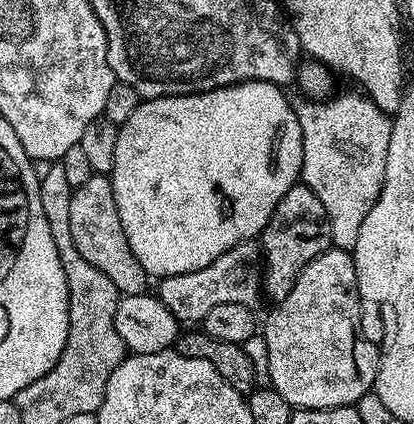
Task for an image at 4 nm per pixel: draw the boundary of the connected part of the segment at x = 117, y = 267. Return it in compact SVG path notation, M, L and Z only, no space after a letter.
M106 175L93 176L77 189L71 196L71 236L75 240L75 248L79 248L79 256L87 260L111 284L115 284L118 295L144 294L150 275L145 273L143 264L135 260L135 252L131 252L131 244L127 244L127 236L123 232L123 224L119 220L119 208L115 204L113 183Z

